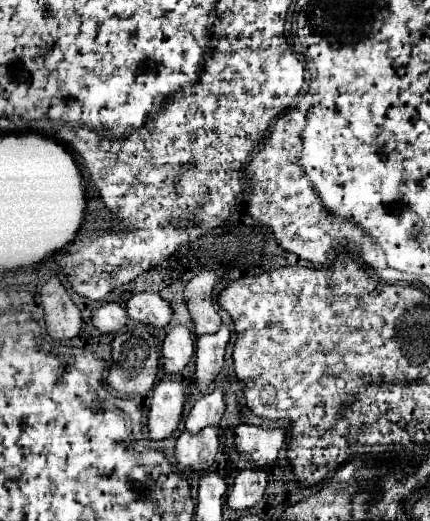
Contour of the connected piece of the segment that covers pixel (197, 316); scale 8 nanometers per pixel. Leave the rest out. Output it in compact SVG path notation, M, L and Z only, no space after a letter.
M205 268L197 276L193 276L185 286L185 302L195 326L195 336L213 334L221 326L219 308L211 298L217 280L219 274L211 268Z

